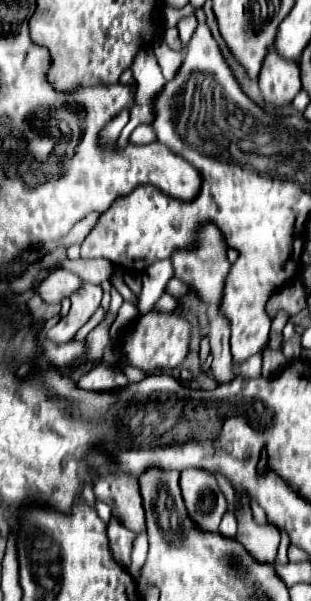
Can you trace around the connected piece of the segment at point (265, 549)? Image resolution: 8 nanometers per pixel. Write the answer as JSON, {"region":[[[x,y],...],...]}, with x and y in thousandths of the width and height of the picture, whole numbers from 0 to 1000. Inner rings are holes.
{"region":[[[762,820],[775,830],[775,847],[762,850],[762,897],[794,910],[794,917],[807,917],[807,923],[820,923],[820,930],[839,930],[852,937],[884,933],[891,923],[891,910],[897,910],[897,880],[884,874],[826,874],[814,867],[807,847],[788,844],[801,840],[801,827],[781,820]]]}

